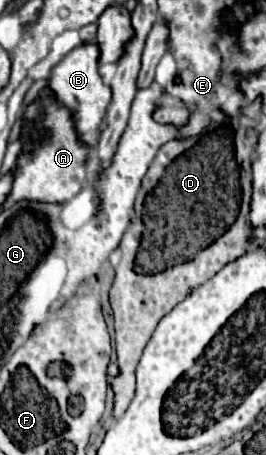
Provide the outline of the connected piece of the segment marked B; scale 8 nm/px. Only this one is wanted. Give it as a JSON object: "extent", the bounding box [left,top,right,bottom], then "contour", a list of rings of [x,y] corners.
{"extent":[49,42,111,146],"contour":[[[85,42],[85,44],[79,44],[77,48],[73,48],[69,54],[65,54],[53,66],[51,76],[49,76],[49,88],[57,94],[59,102],[63,102],[65,106],[69,106],[75,112],[77,134],[89,146],[97,144],[97,138],[101,132],[99,128],[105,118],[107,106],[111,102],[111,88],[99,76],[97,62],[99,62],[99,46],[95,42]]]}

